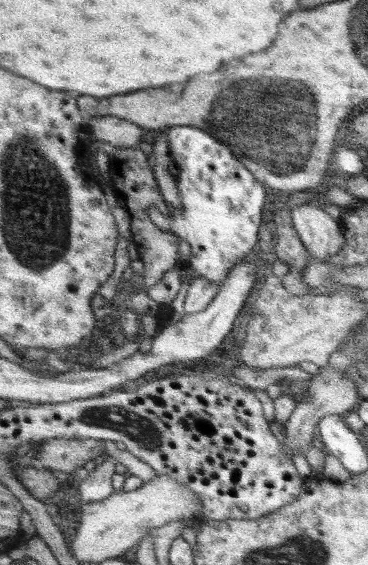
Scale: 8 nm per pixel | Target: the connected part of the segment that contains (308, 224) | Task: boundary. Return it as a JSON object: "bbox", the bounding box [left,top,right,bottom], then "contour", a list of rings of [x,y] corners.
{"bbox":[290,203,345,262],"contour":[[[304,203],[290,210],[291,222],[300,240],[313,258],[313,262],[325,262],[342,250],[345,238],[338,220],[314,205]]]}

